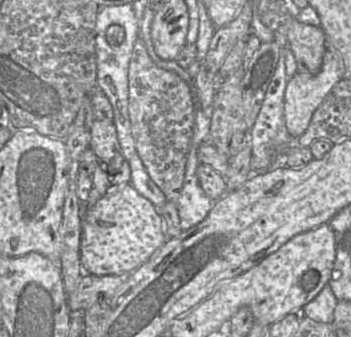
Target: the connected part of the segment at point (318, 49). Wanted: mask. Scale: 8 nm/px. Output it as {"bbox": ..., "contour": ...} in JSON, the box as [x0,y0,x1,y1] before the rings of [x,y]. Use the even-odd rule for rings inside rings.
{"bbox":[288,18,327,75],"contour":[[[293,18],[288,30],[288,48],[295,56],[298,72],[315,75],[327,50],[324,30]]]}

